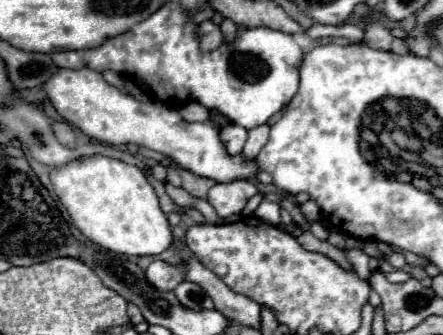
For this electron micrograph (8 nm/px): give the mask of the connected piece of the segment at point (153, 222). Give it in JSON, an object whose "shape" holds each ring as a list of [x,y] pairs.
{"shape":[[[92,155],[92,157],[74,159],[72,163],[66,163],[64,167],[52,167],[50,181],[58,199],[70,213],[74,227],[78,227],[82,235],[86,235],[90,241],[94,241],[102,249],[124,253],[124,255],[160,255],[162,251],[170,247],[172,229],[170,229],[168,217],[162,213],[158,205],[154,187],[148,183],[146,175],[138,167],[128,165],[114,157]]]}

